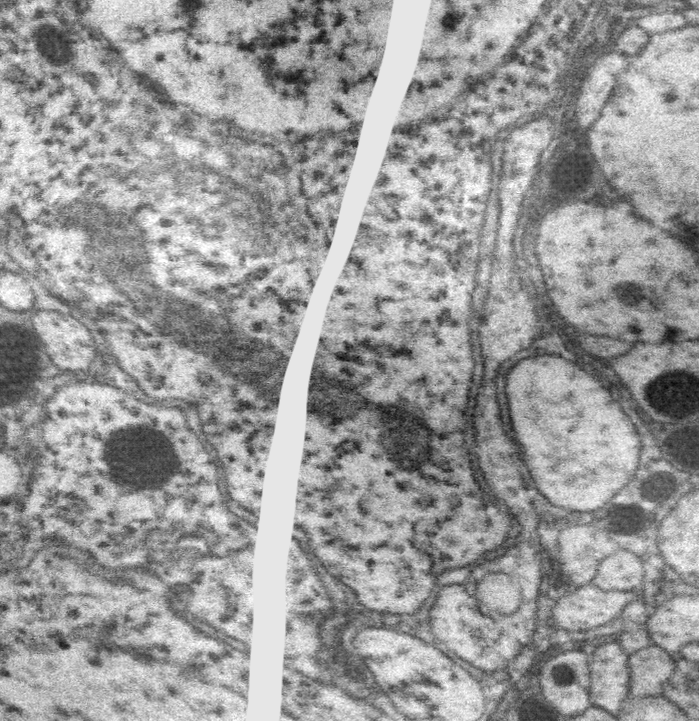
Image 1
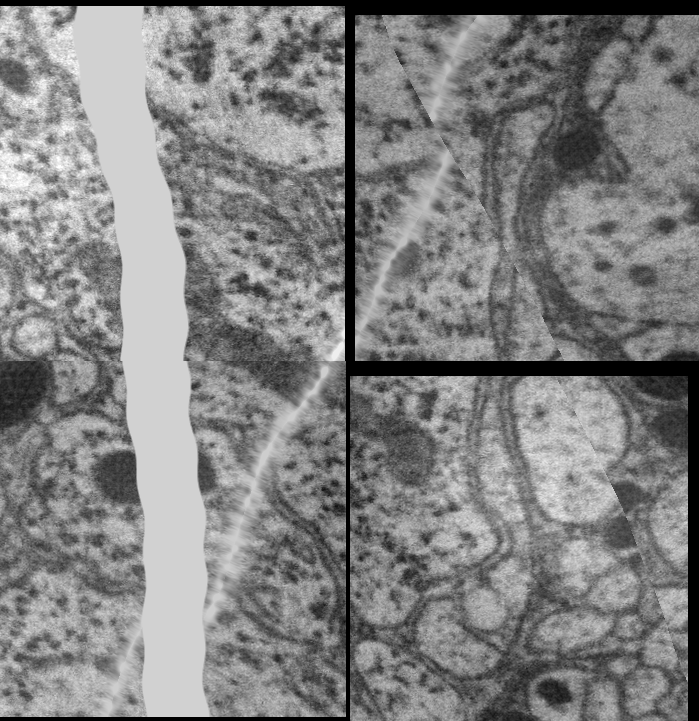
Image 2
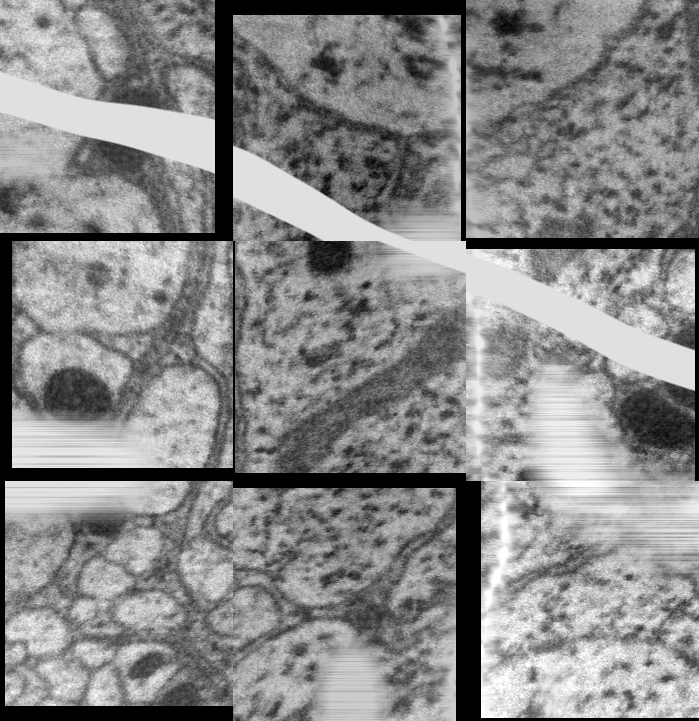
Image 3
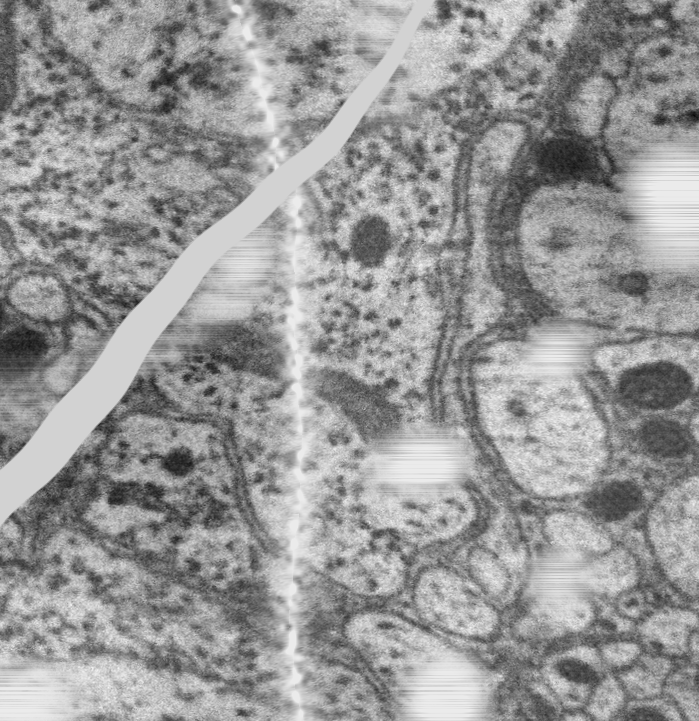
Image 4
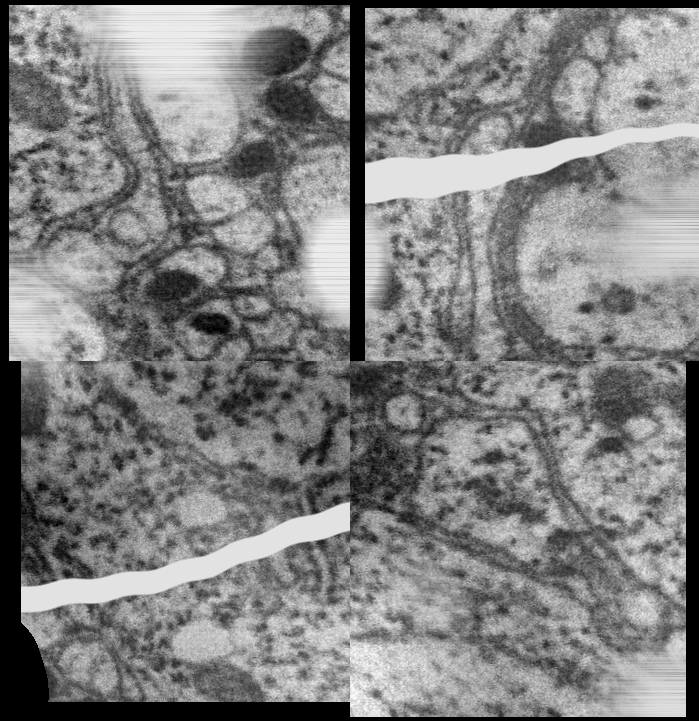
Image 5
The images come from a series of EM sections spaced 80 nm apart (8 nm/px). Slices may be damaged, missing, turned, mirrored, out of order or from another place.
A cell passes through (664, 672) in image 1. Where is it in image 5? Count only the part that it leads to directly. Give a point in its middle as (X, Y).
(277, 332)

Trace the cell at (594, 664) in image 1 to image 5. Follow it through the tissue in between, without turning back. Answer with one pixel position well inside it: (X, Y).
(231, 354)

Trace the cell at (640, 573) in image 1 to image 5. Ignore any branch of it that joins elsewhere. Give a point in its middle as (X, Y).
(248, 232)

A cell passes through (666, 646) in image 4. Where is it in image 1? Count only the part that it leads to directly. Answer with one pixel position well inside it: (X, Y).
(678, 621)

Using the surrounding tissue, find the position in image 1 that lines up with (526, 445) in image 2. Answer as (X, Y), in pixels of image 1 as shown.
(521, 431)

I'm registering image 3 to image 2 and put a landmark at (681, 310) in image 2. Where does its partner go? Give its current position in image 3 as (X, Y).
(65, 314)

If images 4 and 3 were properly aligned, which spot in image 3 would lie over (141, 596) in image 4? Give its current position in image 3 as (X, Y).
(572, 583)

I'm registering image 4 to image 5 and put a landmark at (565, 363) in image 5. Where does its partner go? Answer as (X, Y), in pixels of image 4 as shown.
(255, 369)

